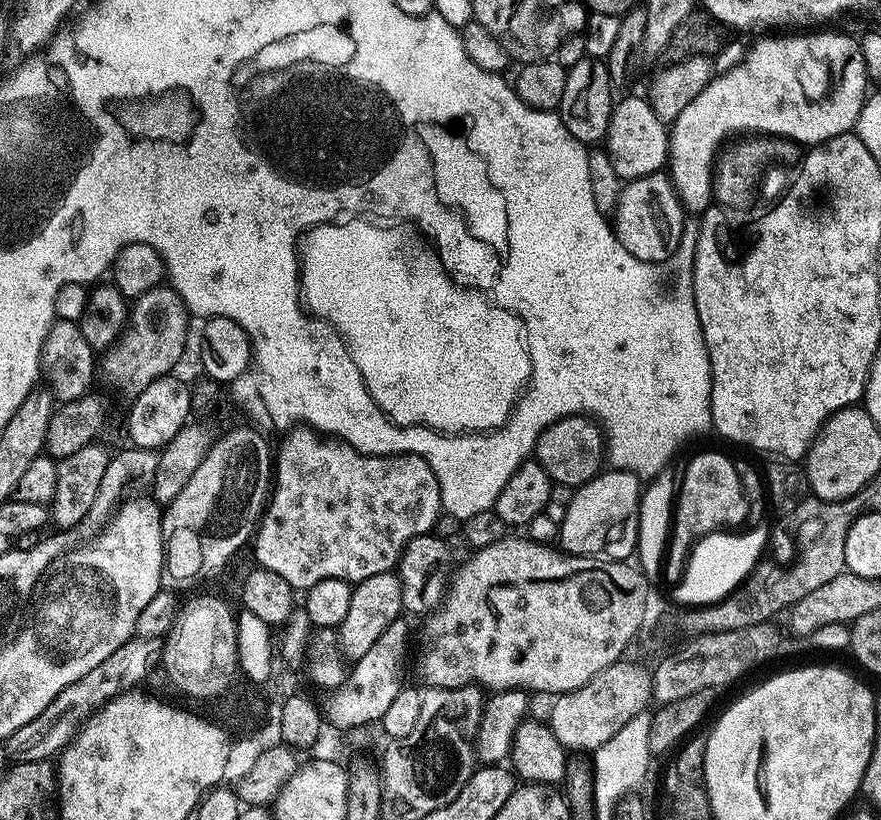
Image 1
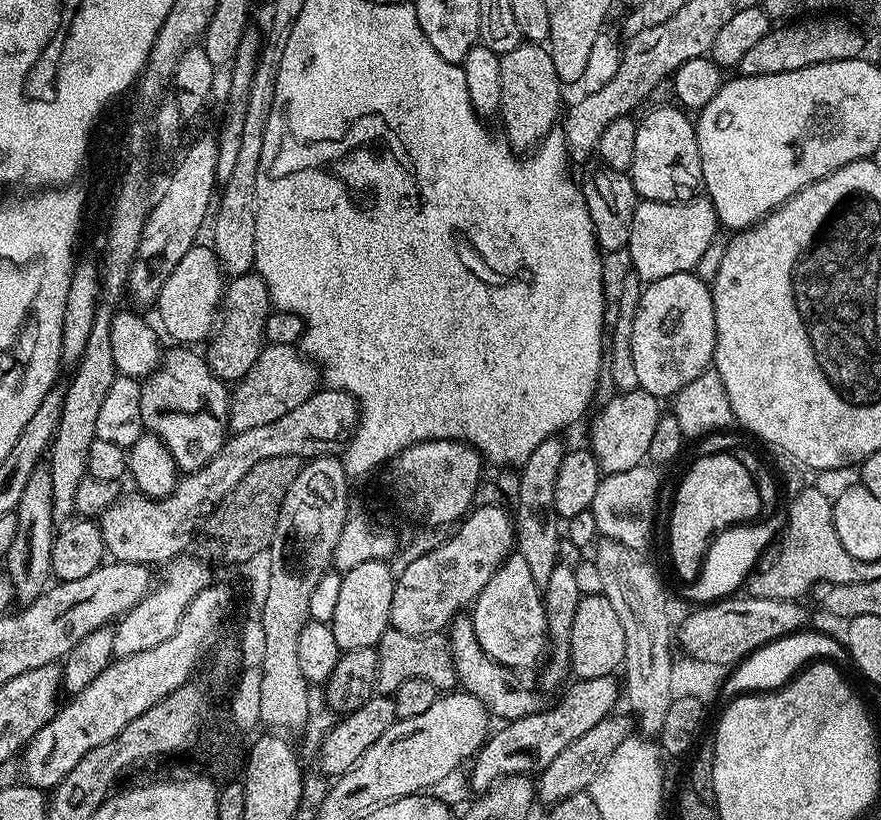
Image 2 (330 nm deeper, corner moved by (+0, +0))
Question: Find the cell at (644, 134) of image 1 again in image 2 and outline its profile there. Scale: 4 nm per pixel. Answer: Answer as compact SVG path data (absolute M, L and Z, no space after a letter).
M676 106L652 108L649 113L644 121L641 119L637 123L638 135L634 137L634 162L630 175L637 197L658 202L691 200L704 187L695 123L687 111Z

